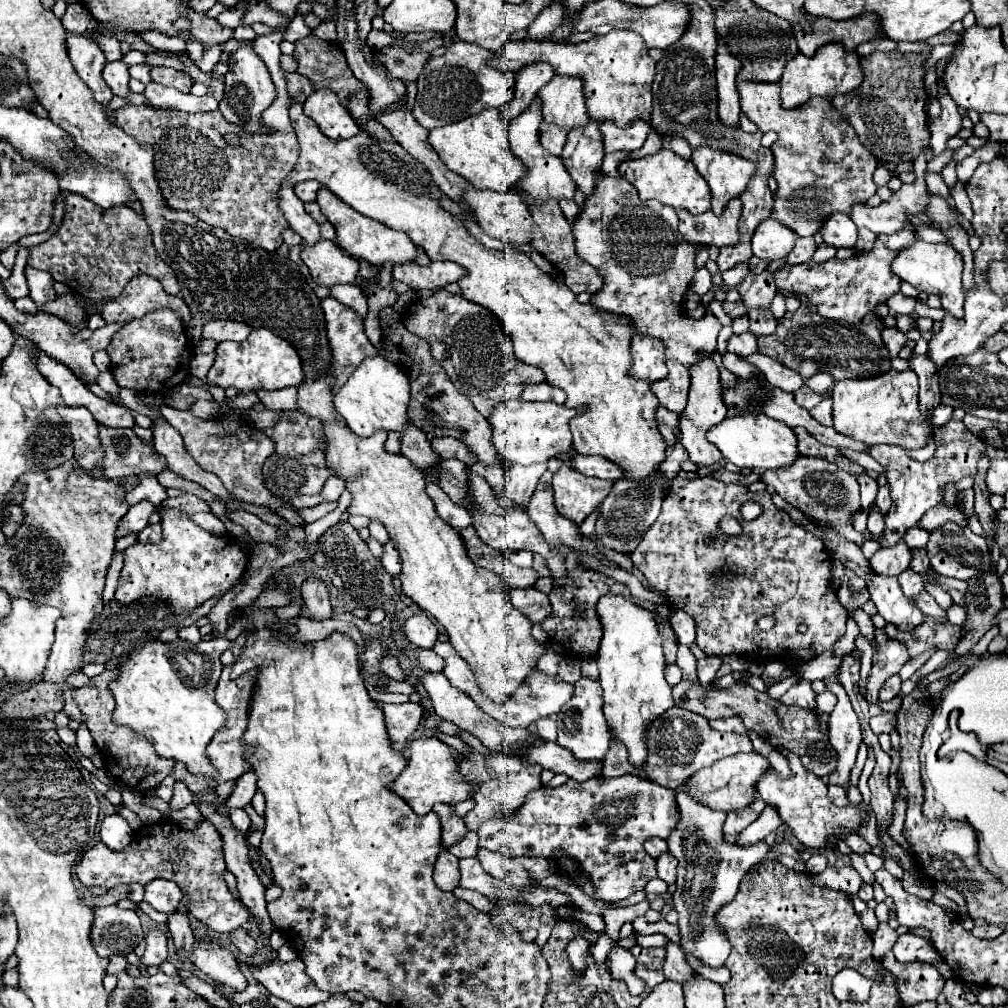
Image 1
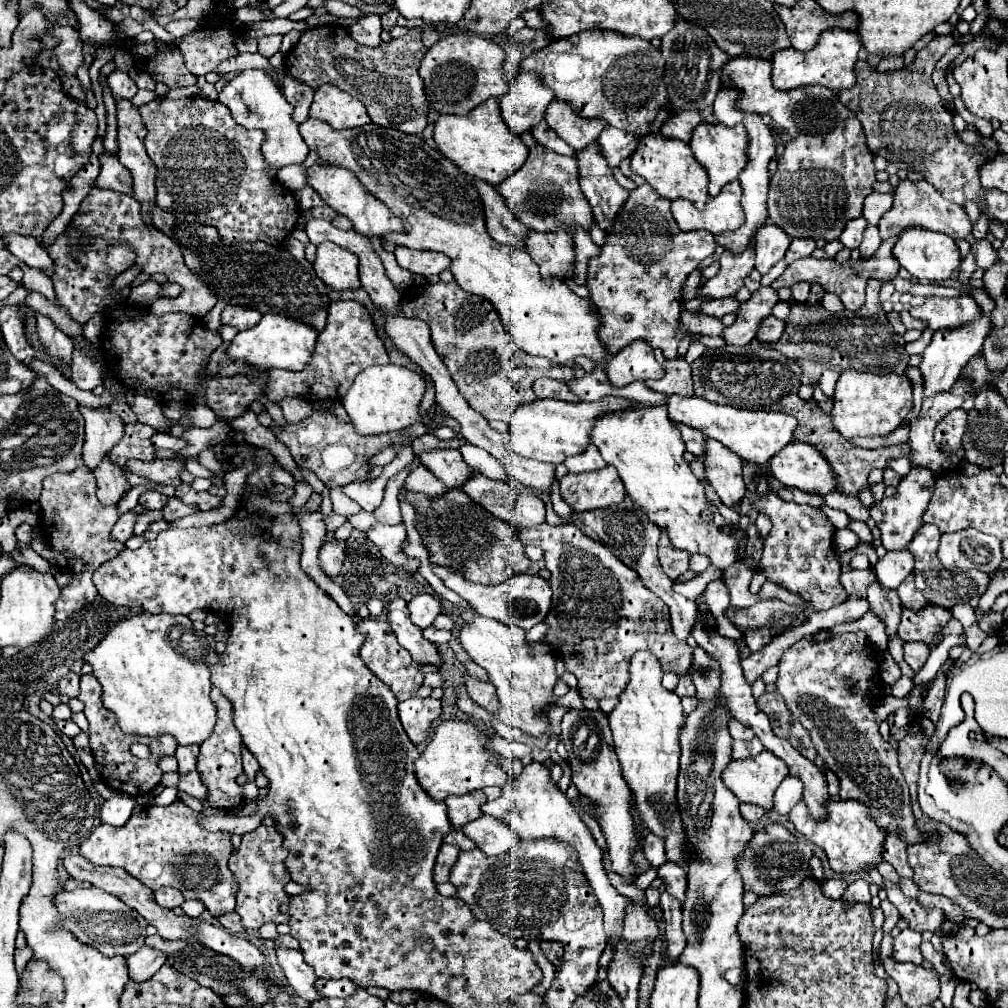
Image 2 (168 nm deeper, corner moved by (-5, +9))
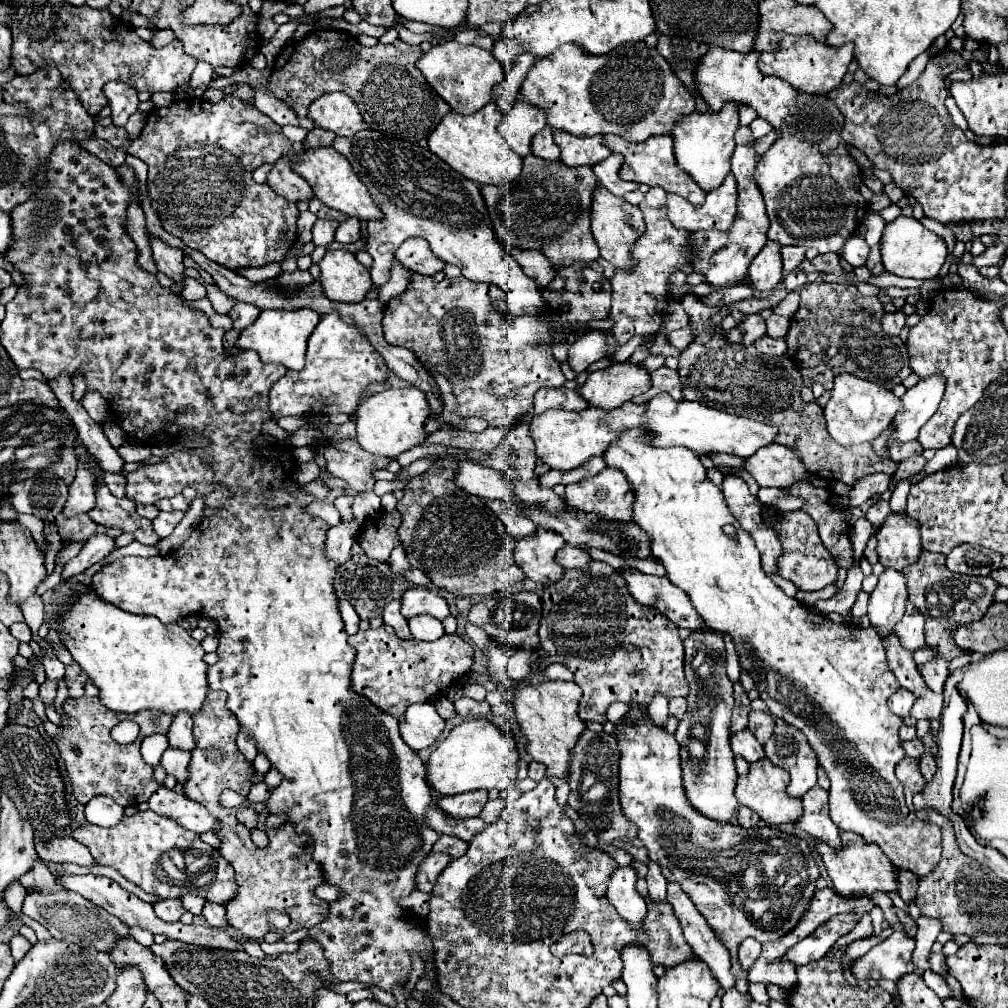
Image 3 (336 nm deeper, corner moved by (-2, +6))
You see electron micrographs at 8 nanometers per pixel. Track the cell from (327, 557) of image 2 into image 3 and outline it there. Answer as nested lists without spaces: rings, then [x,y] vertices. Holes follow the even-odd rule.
[[[353,518],[351,522],[345,522],[341,520],[337,526],[331,526],[329,532],[327,532],[327,556],[331,560],[337,560],[339,564],[347,562],[349,560],[349,552],[351,552],[351,546],[357,542],[357,536],[359,536],[359,522]]]

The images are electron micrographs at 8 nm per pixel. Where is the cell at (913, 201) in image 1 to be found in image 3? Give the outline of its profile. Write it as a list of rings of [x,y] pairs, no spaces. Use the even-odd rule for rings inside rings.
[[[881,244],[871,246],[871,254],[869,254],[869,260],[867,260],[867,268],[869,268],[871,276],[879,276],[879,274],[883,272],[883,264],[881,264],[881,252],[879,252],[879,246],[881,246]]]

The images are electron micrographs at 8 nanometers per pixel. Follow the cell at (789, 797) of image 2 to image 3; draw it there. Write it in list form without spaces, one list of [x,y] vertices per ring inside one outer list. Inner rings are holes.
[[[777,720],[773,734],[763,744],[763,748],[767,760],[791,774],[791,784],[787,788],[791,796],[803,796],[817,784],[817,754],[801,730]]]

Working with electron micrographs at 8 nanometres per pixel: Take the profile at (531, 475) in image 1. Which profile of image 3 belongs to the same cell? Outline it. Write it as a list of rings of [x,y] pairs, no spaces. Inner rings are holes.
[[[537,528],[533,536],[517,542],[515,560],[527,574],[527,578],[543,586],[549,586],[559,582],[565,574],[565,568],[559,562],[555,562],[555,554],[561,548],[565,548],[565,540],[561,536]]]

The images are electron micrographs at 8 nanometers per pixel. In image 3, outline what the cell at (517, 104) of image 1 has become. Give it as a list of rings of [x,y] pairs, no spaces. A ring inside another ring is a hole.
[[[521,94],[517,96],[511,114],[503,116],[499,122],[499,134],[521,158],[531,154],[531,138],[541,128],[545,128],[545,116],[541,116],[541,112],[537,112],[537,108],[533,108],[531,104],[525,104],[525,100],[521,100]]]

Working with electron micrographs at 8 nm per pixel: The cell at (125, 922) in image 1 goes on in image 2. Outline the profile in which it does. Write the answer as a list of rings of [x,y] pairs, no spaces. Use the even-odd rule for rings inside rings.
[[[98,887],[62,891],[58,893],[56,907],[64,917],[66,929],[72,929],[72,933],[76,933],[80,941],[96,947],[100,953],[108,957],[112,955],[128,957],[130,953],[136,953],[144,945],[144,937],[146,937],[144,929],[148,923],[144,921],[144,917],[138,917],[134,911],[130,911],[130,907],[112,893],[106,893]]]

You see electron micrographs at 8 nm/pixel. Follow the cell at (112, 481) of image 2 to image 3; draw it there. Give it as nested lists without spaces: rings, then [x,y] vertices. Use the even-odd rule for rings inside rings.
[[[105,484],[97,488],[97,506],[89,512],[89,516],[95,524],[101,524],[105,528],[131,532],[135,542],[141,542],[145,546],[159,542],[159,536],[155,534],[151,522],[137,514],[135,502],[127,496],[115,498],[109,488],[105,488]]]

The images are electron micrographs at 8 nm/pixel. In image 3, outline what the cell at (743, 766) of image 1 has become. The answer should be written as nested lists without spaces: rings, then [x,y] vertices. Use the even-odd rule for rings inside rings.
[[[761,758],[757,764],[749,768],[747,776],[739,776],[737,788],[735,788],[735,798],[739,804],[751,808],[761,816],[761,820],[769,826],[779,826],[779,824],[795,824],[801,820],[803,808],[801,808],[801,798],[793,798],[787,794],[789,786],[789,772],[783,768],[777,768],[775,764],[769,764],[769,760]]]

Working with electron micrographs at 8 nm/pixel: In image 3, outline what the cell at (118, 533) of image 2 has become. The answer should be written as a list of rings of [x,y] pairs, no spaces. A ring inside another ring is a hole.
[[[97,534],[97,536],[91,536],[83,550],[79,552],[79,556],[75,556],[73,560],[69,560],[65,566],[63,566],[63,572],[61,572],[61,578],[63,580],[69,580],[77,574],[83,574],[89,566],[101,562],[115,546],[115,540],[105,536],[105,534]]]

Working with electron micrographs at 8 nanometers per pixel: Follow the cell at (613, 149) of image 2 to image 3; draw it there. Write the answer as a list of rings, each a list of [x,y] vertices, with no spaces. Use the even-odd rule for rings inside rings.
[[[609,156],[605,162],[597,164],[597,168],[593,168],[595,176],[599,178],[599,182],[615,196],[623,196],[631,190],[637,190],[637,184],[635,182],[623,182],[619,176],[617,176],[617,168],[621,168],[621,158],[619,156]]]

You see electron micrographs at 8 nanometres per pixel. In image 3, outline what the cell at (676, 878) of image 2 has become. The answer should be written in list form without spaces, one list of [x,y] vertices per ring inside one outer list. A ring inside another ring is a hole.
[[[669,884],[667,888],[667,900],[675,910],[675,916],[679,918],[683,926],[685,940],[689,940],[693,952],[699,960],[703,960],[723,990],[729,990],[735,986],[735,976],[731,974],[731,954],[729,950],[713,936],[713,930],[709,924],[705,924],[705,918],[693,908],[693,902],[677,888],[675,884]]]

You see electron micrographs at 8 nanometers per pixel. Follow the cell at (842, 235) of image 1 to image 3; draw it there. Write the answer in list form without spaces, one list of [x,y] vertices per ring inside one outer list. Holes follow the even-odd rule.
[[[849,238],[843,248],[843,256],[851,266],[863,266],[869,256],[869,246],[863,238]]]

